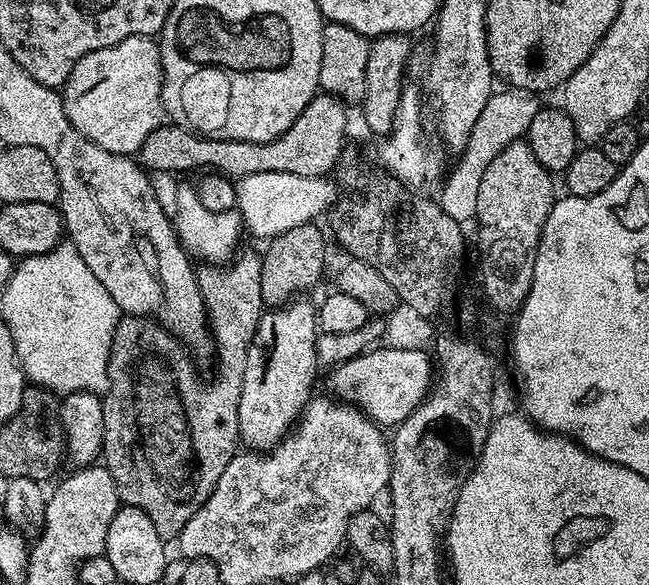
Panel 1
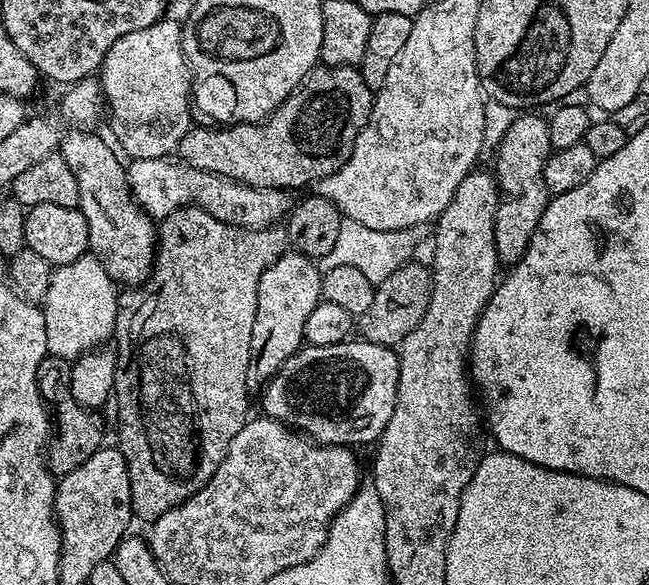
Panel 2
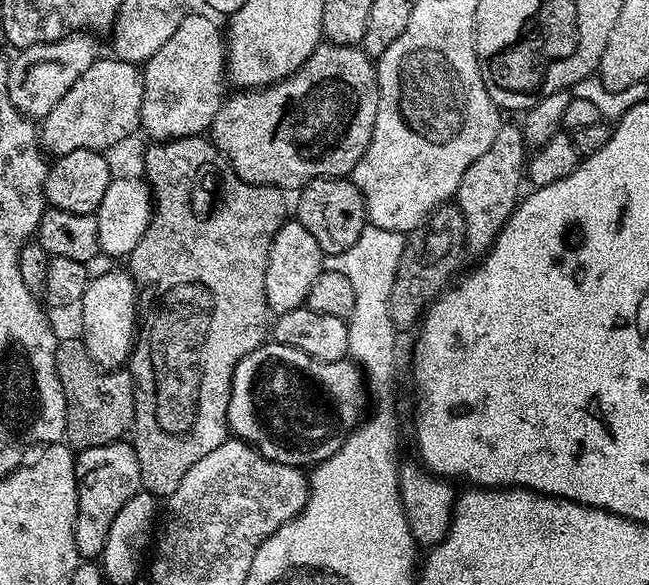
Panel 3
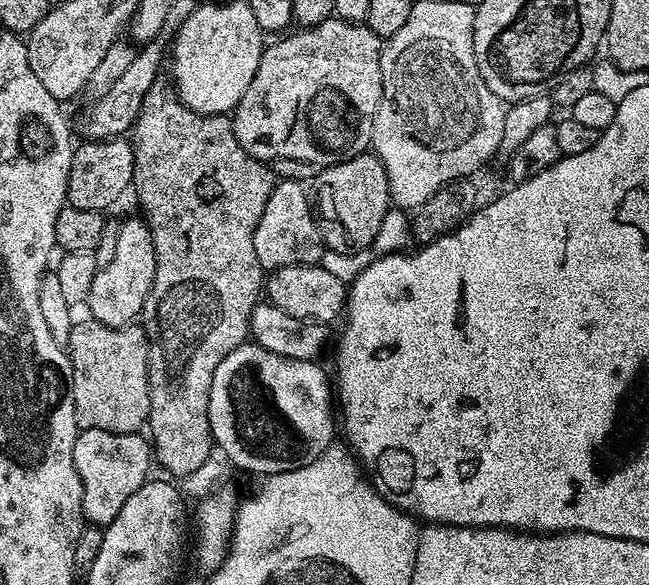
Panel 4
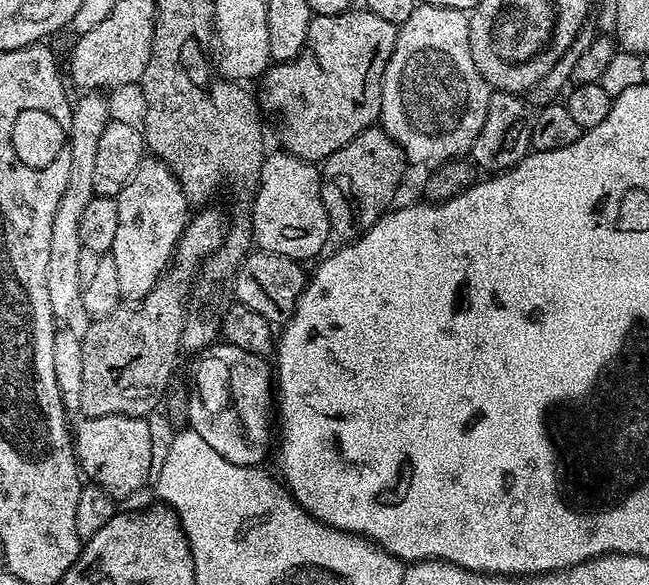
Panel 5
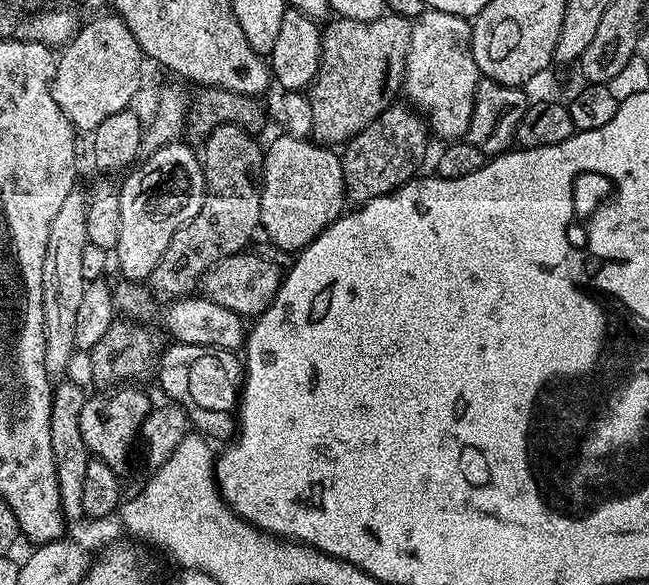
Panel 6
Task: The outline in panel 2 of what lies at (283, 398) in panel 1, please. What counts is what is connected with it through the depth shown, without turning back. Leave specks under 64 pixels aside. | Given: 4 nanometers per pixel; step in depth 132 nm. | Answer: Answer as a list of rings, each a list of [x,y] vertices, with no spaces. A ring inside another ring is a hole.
[[[289,250],[262,274],[258,282],[258,310],[250,334],[250,366],[248,387],[256,390],[266,385],[288,358],[305,343],[304,323],[314,306],[321,302],[320,278],[317,261],[295,250]]]

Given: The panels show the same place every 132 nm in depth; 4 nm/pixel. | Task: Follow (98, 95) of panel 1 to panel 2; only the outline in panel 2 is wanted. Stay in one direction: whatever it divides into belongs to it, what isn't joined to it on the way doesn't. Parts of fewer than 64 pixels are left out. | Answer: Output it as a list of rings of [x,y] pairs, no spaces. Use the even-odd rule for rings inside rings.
[[[165,18],[154,26],[122,34],[100,63],[98,83],[102,100],[112,107],[111,139],[132,160],[175,153],[188,129],[193,127],[192,68],[184,55],[181,27],[179,19]]]

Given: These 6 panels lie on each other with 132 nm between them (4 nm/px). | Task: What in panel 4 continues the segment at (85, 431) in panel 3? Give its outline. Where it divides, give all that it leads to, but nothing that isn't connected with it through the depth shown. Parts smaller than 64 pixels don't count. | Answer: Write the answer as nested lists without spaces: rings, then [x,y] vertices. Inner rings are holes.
[[[85,318],[84,321],[73,323],[70,330],[70,338],[66,345],[68,354],[68,361],[72,367],[70,373],[70,387],[72,389],[72,397],[74,398],[74,414],[76,415],[77,425],[81,429],[97,428],[98,430],[110,430],[111,432],[134,432],[139,433],[140,427],[143,429],[148,422],[148,415],[150,414],[150,382],[148,381],[148,342],[150,337],[146,335],[143,327],[139,323],[133,322],[122,326],[121,328],[111,328],[101,322],[101,320],[94,320]]]

